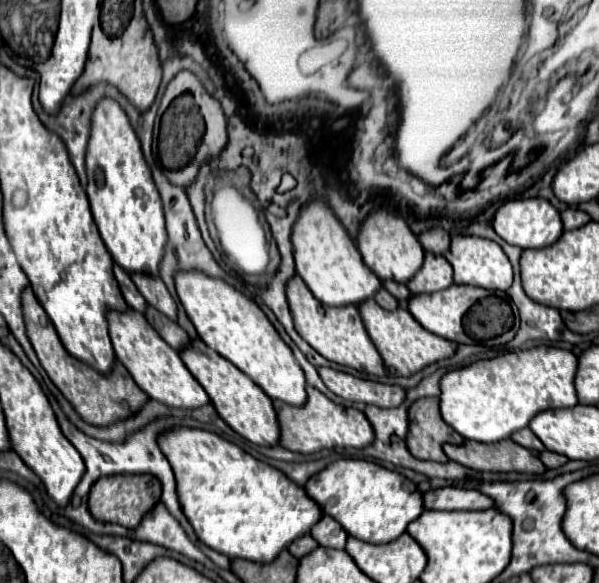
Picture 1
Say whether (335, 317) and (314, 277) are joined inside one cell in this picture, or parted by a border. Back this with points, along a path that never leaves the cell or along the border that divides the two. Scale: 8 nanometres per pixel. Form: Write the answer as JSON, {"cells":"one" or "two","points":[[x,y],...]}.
{"cells":"two","points":[[295,273],[302,277],[306,286],[322,304],[337,307],[357,305]]}

